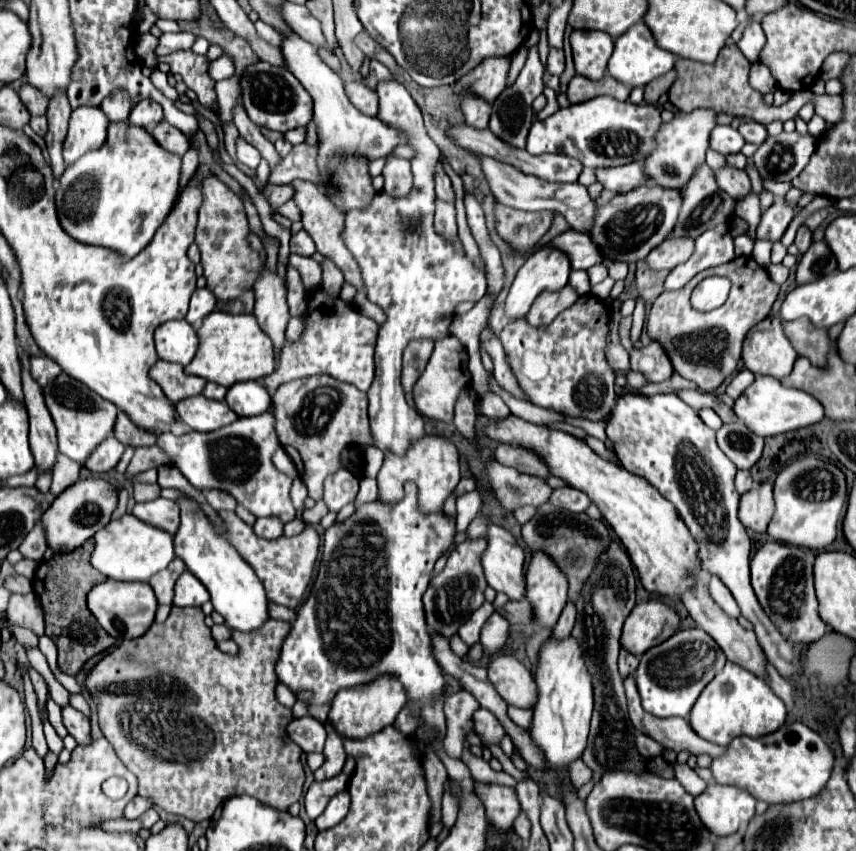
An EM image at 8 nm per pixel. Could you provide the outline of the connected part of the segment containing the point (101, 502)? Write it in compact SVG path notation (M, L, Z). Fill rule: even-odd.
M101 478L77 480L75 484L65 488L41 516L49 548L53 548L53 552L69 552L83 546L85 540L93 538L101 528L109 524L111 514L117 508L117 500L119 498L115 486Z

